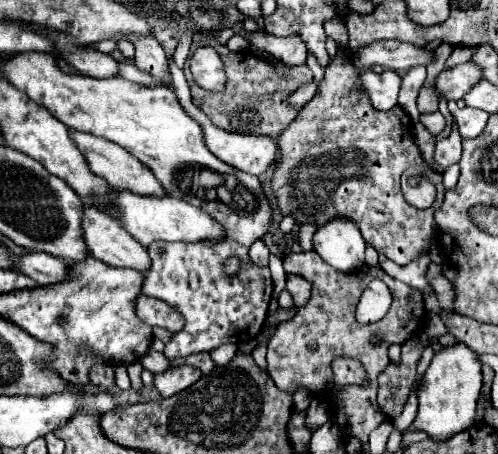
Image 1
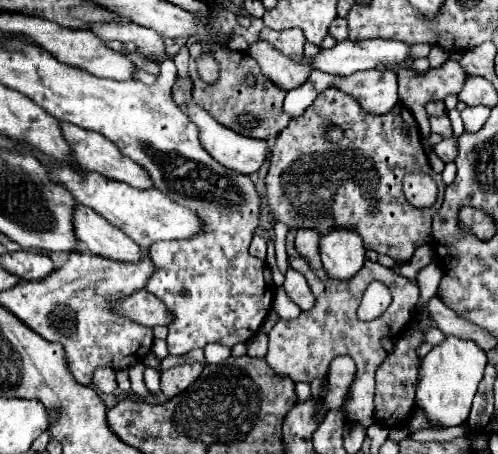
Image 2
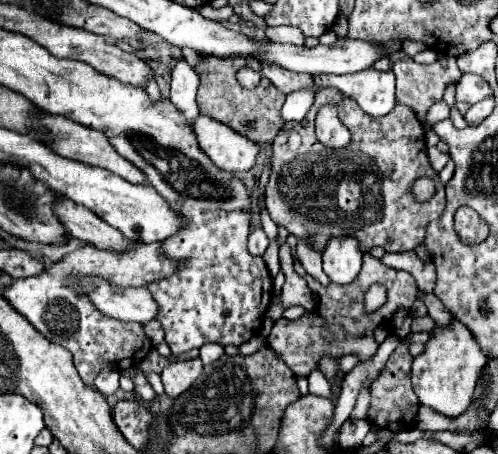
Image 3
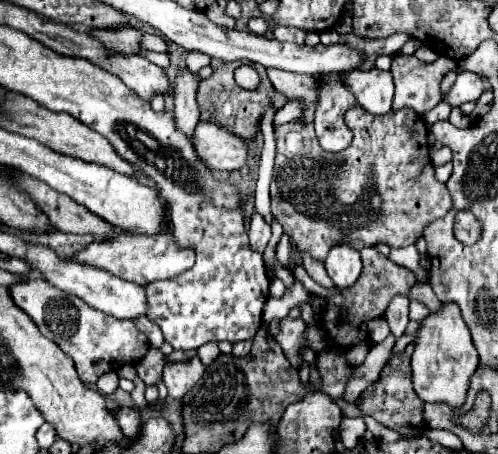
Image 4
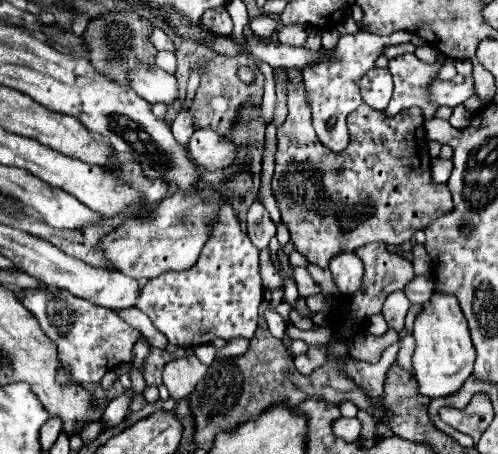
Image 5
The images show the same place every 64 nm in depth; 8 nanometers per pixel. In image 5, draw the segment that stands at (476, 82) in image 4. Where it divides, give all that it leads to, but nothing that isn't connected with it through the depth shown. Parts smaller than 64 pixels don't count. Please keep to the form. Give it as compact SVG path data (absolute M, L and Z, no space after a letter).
M456 76L454 80L432 80L432 84L428 86L428 98L432 102L436 102L438 106L458 106L464 100L468 100L474 94L474 80L472 78L464 78L464 76Z

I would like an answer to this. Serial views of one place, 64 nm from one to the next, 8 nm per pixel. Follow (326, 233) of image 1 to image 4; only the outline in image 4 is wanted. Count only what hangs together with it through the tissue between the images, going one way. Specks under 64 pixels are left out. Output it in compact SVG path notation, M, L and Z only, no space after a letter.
M346 246L332 248L332 252L328 254L324 266L328 270L328 276L334 280L334 284L338 288L352 286L358 280L360 272L362 272L360 254L352 248L346 248Z

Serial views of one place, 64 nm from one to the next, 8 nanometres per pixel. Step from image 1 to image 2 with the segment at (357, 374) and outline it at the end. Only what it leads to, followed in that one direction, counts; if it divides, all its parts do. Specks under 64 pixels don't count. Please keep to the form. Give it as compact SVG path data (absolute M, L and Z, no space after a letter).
M338 356L332 360L330 364L330 372L328 372L328 394L326 394L326 404L328 408L338 408L344 402L346 390L350 386L350 382L354 380L356 374L356 366L354 360L350 356Z

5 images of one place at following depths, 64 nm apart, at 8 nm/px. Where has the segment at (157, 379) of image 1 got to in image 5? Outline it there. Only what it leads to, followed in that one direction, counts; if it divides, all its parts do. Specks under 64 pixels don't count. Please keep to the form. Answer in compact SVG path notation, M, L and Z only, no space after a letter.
M194 356L174 358L164 366L164 384L170 390L172 398L186 398L196 384L204 378L206 366Z

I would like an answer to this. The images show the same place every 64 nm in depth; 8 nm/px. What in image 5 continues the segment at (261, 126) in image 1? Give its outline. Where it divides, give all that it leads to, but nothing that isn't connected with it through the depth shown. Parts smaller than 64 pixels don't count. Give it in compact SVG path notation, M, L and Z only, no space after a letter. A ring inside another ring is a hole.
M216 56L210 62L200 66L200 86L196 90L196 98L192 102L192 106L188 108L190 116L194 118L194 130L198 128L212 128L218 134L226 134L228 128L232 126L232 120L236 116L236 108L242 102L252 102L252 104L260 104L262 100L262 92L264 92L264 76L262 72L256 68L256 64L248 58L248 56ZM240 66L248 66L250 70L254 70L256 80L252 84L244 84L238 78L238 68Z

